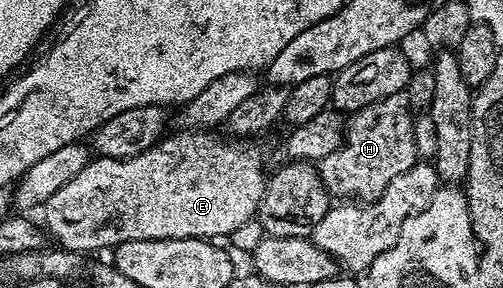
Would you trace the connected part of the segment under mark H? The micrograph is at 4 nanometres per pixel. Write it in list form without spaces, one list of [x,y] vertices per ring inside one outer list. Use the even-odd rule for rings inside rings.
[[[400,101],[376,102],[348,119],[345,140],[329,158],[319,162],[321,181],[326,191],[341,200],[375,200],[403,172],[416,166],[419,159],[413,139],[412,117],[405,115]]]

